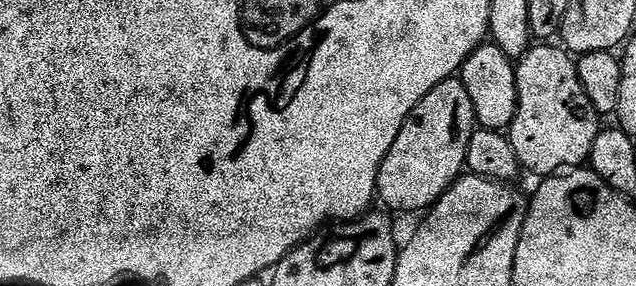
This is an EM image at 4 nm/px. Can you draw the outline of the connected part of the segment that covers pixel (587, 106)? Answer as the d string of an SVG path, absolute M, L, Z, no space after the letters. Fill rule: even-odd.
M534 45L529 48L529 52L520 59L516 64L517 69L517 112L513 118L512 125L509 126L507 132L511 145L515 149L515 153L519 157L522 168L526 172L534 171L540 177L553 177L558 173L564 172L566 169L577 169L582 165L588 164L589 154L595 145L595 137L603 130L602 116L598 115L596 109L591 105L591 101L587 97L587 93L583 89L583 85L579 81L579 73L577 72L577 65L574 56L570 54L564 46L558 45Z

